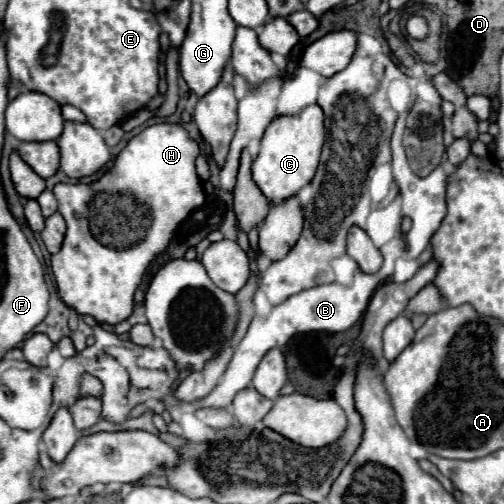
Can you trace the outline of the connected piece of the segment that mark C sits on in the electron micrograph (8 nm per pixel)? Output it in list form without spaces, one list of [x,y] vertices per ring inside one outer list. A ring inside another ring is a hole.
[[[308,105],[298,115],[280,115],[270,121],[264,131],[258,159],[252,165],[252,175],[262,193],[280,203],[308,185],[318,167],[320,151],[324,145],[324,113],[320,105]]]

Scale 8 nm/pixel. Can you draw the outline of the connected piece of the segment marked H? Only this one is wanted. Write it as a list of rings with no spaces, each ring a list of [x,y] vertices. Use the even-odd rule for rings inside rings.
[[[156,123],[156,125],[146,127],[136,137],[132,137],[128,145],[120,151],[120,155],[114,159],[112,169],[104,175],[106,181],[110,181],[110,191],[106,189],[94,195],[92,187],[84,183],[74,183],[74,185],[58,183],[54,187],[54,195],[58,199],[58,211],[66,219],[68,231],[66,231],[62,249],[56,255],[52,255],[52,271],[58,283],[58,295],[68,307],[76,309],[80,315],[90,315],[98,323],[108,323],[108,325],[122,323],[132,315],[134,293],[142,281],[144,271],[148,269],[152,259],[168,247],[174,229],[206,199],[200,179],[196,175],[196,165],[194,165],[198,155],[200,155],[200,149],[196,141],[190,139],[188,131],[182,125]],[[90,199],[92,199],[92,221],[88,229]]]

